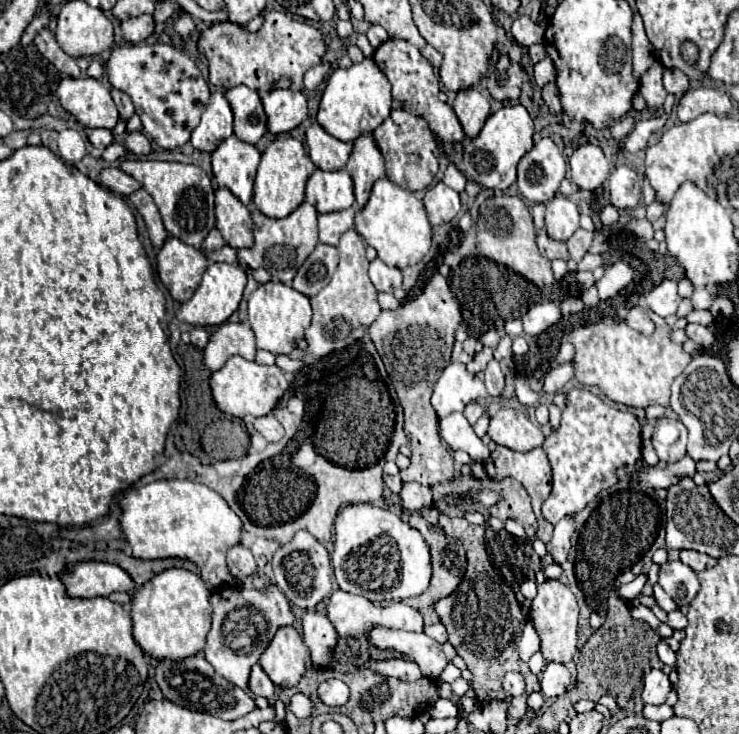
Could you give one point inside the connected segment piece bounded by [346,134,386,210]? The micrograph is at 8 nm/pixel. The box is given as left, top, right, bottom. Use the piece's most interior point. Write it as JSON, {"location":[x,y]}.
{"location":[366,165]}

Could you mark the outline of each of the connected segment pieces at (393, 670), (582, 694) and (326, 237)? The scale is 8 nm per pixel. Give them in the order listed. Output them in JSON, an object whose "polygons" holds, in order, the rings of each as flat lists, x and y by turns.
{"polygons":[[[394,658,394,660,382,660,382,662,368,662,364,668,370,666,370,670,378,670,380,674,394,676,398,680,418,680,422,678,422,672,416,662,408,658]],[[618,596,608,598,608,616,606,622,586,640,578,656,577,678,574,690,570,690,570,718,576,715,573,705,580,699,598,700,604,694,610,694,618,707,628,712,638,712,642,708,640,692,645,668,662,669,664,664,657,655,656,647,660,636,640,620,632,620,630,608]],[[346,208,340,212,330,212,330,214,320,214,318,216,318,230,320,230,320,242,338,246,340,236,346,230,354,228,354,208]]]}

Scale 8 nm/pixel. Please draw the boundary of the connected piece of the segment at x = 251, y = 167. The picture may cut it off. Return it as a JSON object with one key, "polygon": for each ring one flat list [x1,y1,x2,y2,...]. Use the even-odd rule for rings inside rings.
{"polygon":[[230,136,212,152,212,172,220,186,226,186,242,204,252,202,260,152,254,144]]}

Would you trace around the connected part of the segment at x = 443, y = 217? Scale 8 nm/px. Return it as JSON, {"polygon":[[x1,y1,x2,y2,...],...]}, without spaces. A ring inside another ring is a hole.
{"polygon":[[438,182,436,186,426,190,424,208,426,208,428,220,430,220,432,226,446,224,460,212,458,192,448,188,444,182]]}

